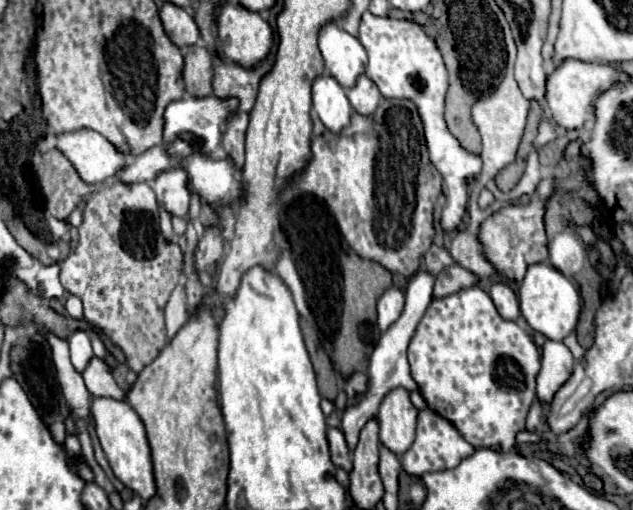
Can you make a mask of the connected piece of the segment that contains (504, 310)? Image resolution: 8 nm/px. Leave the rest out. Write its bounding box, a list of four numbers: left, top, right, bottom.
[490,282,520,320]

